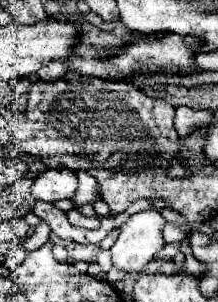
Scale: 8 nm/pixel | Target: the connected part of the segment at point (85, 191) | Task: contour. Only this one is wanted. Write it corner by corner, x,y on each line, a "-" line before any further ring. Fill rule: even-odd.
77,171
79,181
78,189
71,198
74,205
93,204
99,195
99,185
97,180
85,171

